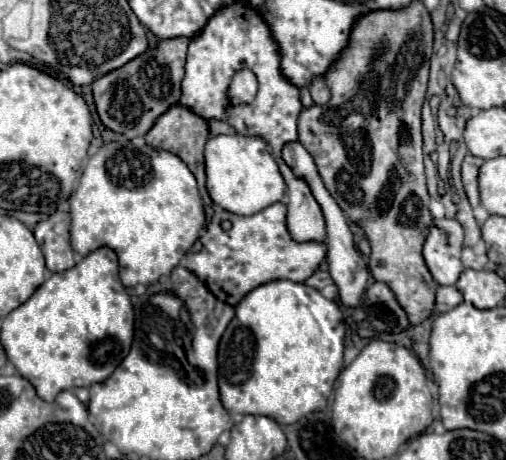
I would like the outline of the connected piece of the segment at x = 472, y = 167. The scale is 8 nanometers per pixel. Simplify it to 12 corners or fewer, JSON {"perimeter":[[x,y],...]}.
{"perimeter":[[467,154],[461,166],[463,186],[473,208],[479,202],[477,174],[483,160]]}

